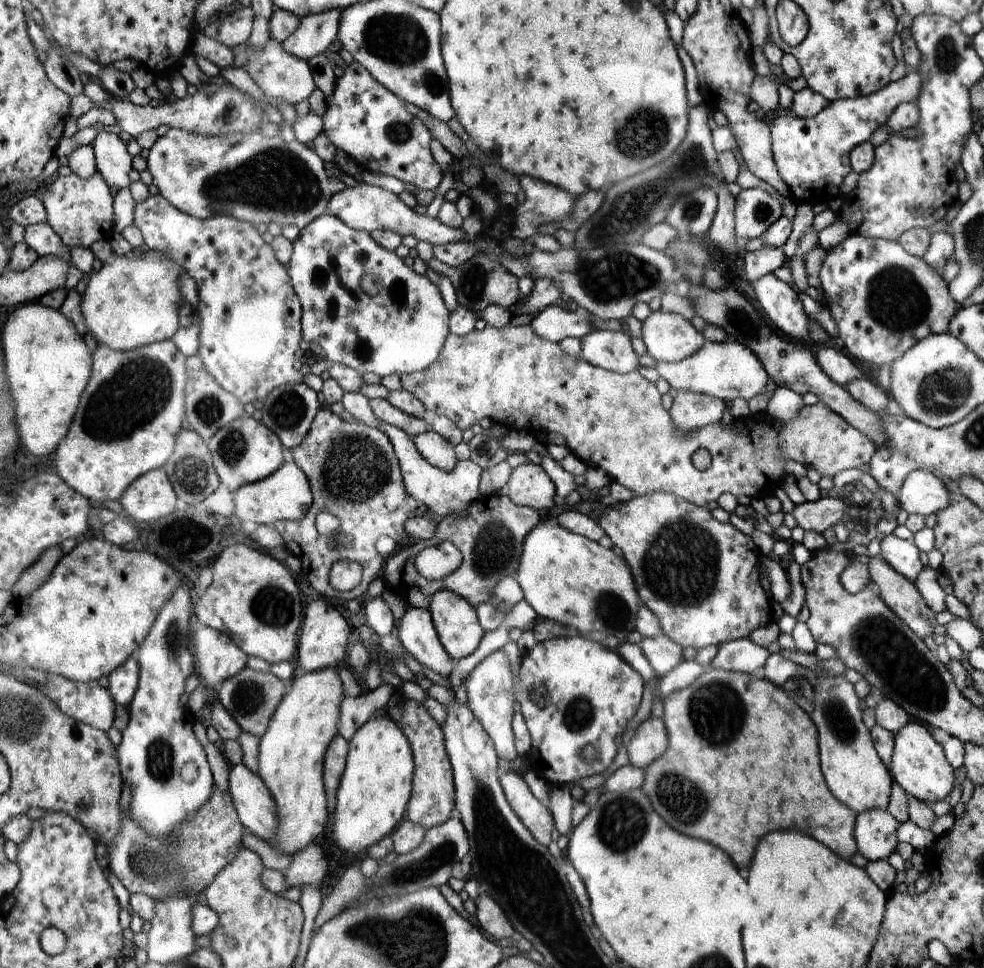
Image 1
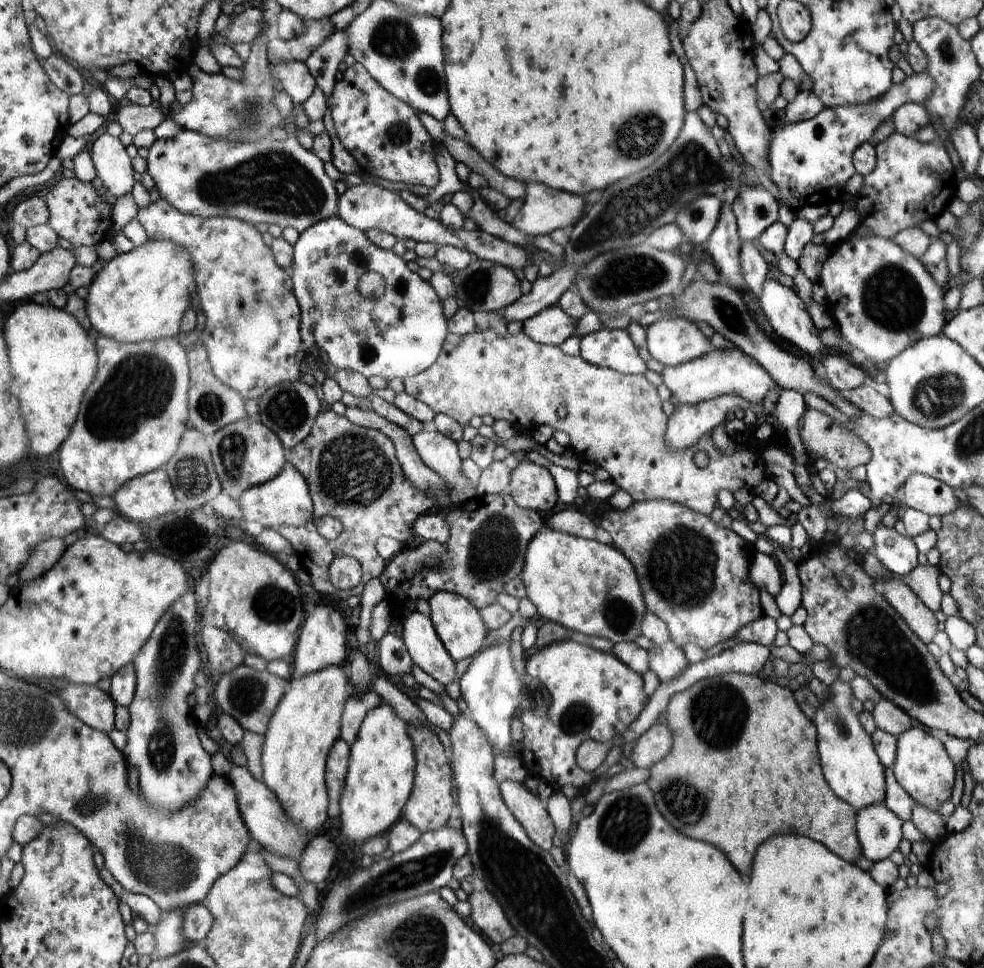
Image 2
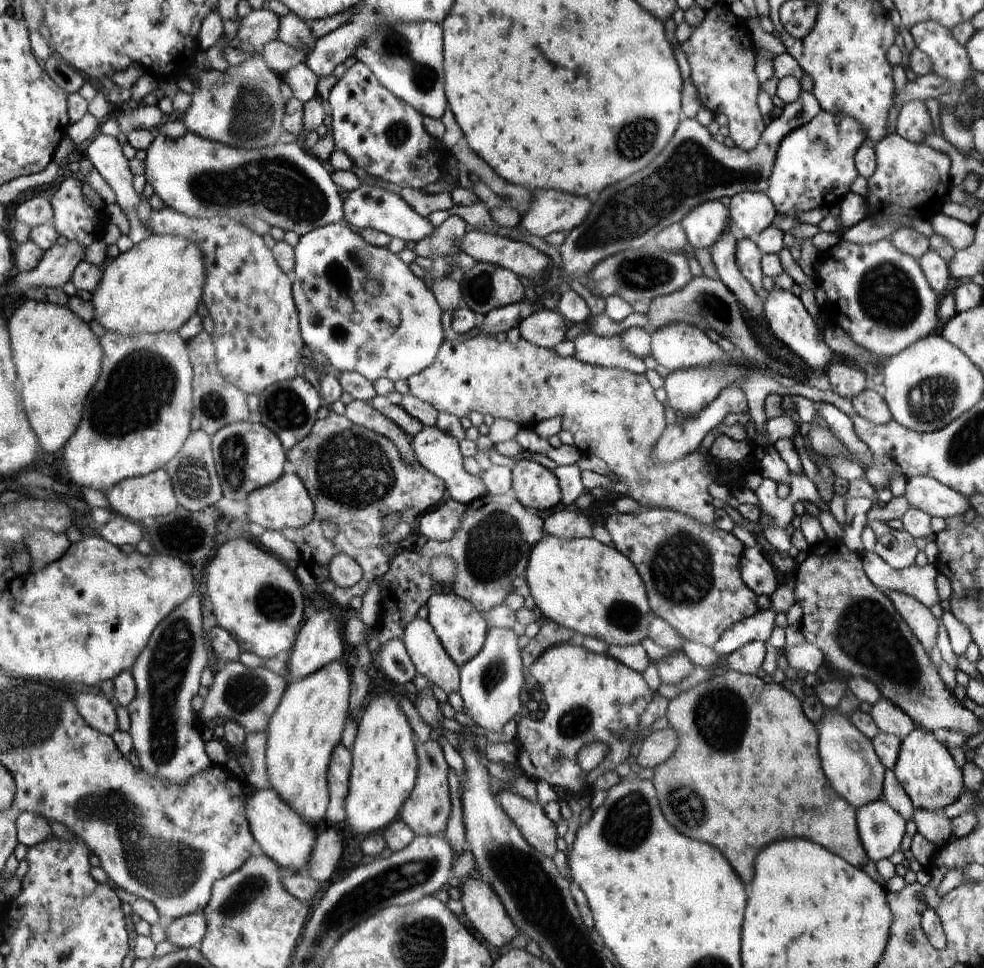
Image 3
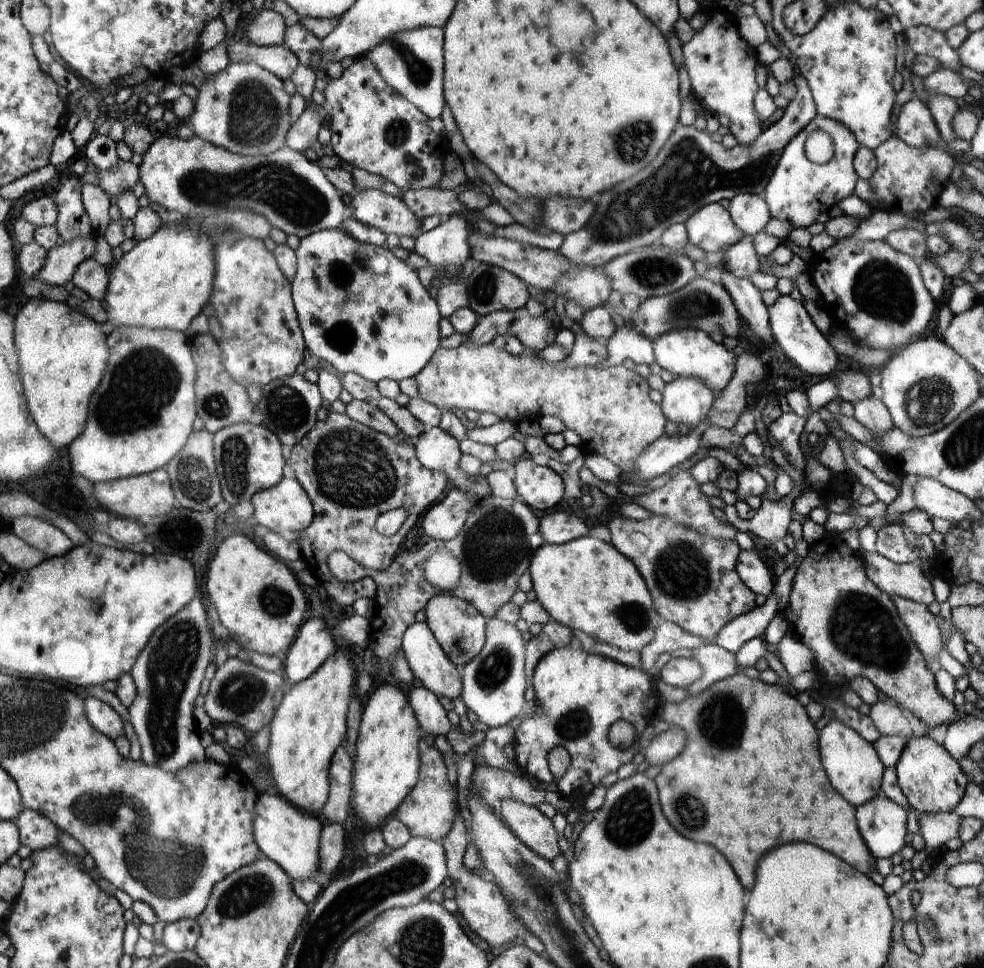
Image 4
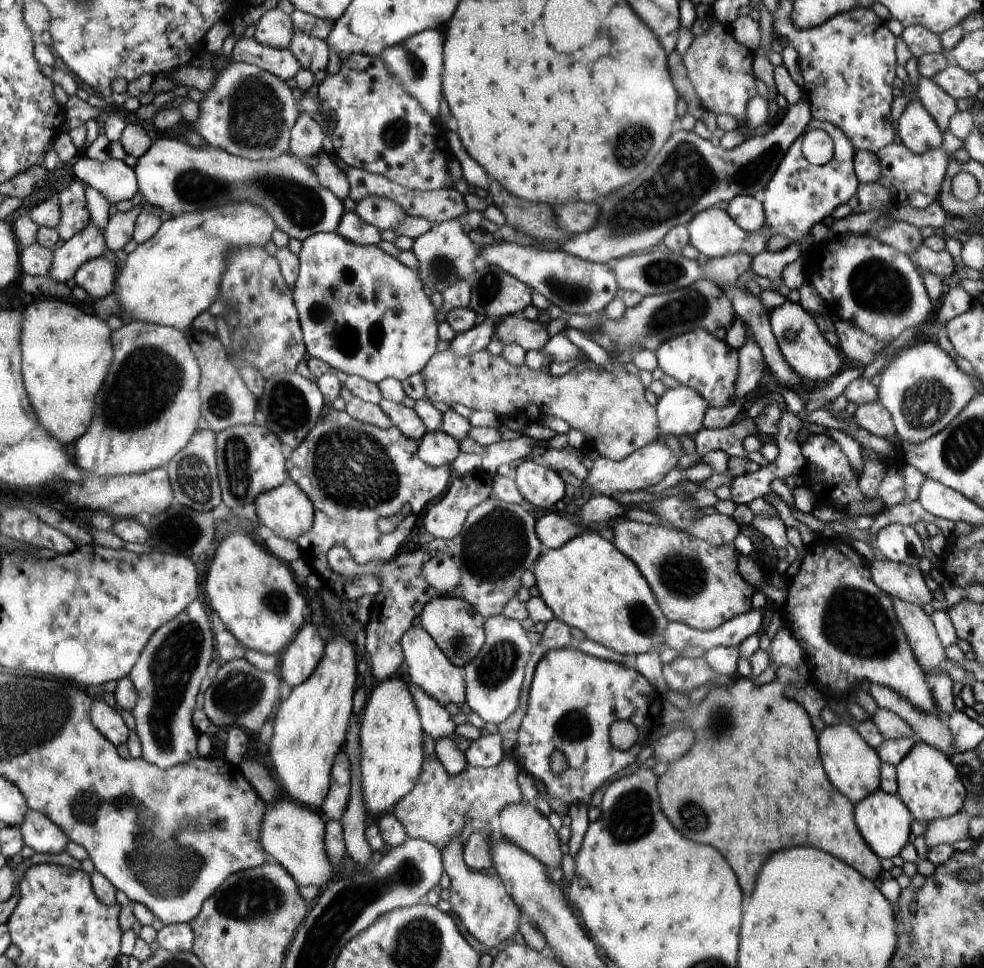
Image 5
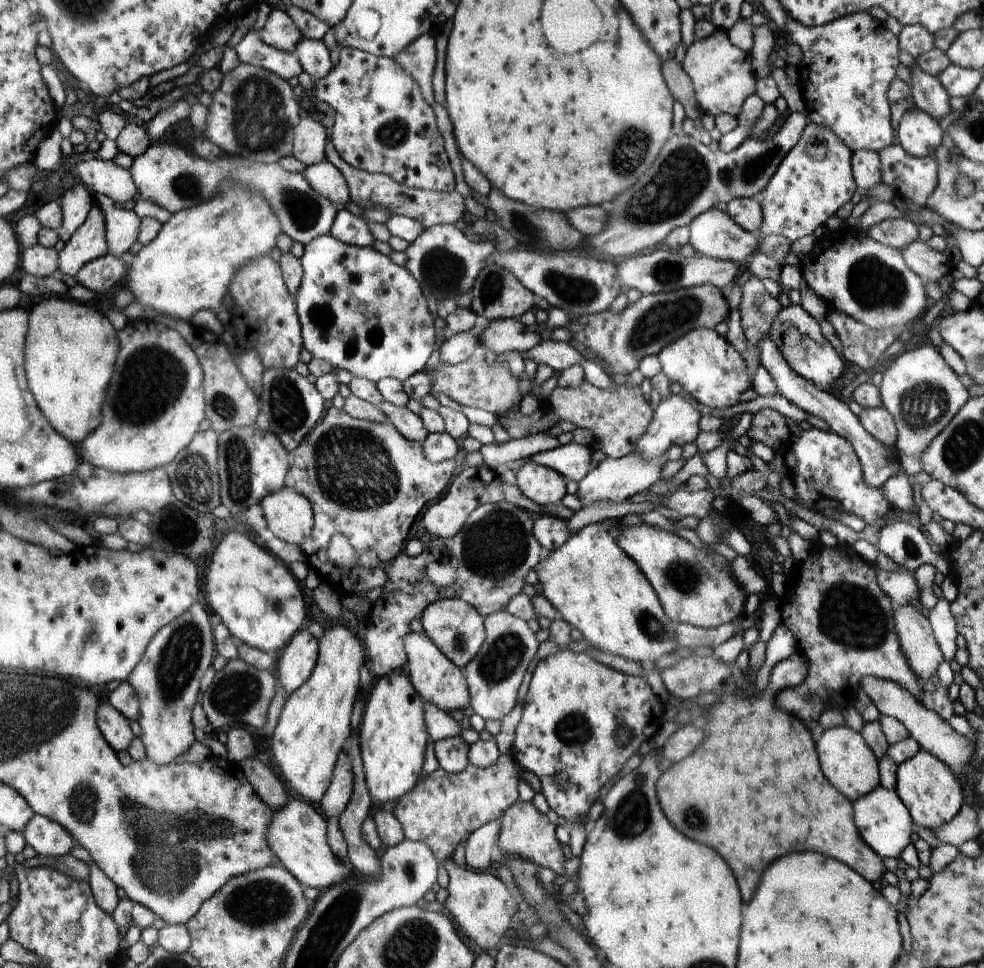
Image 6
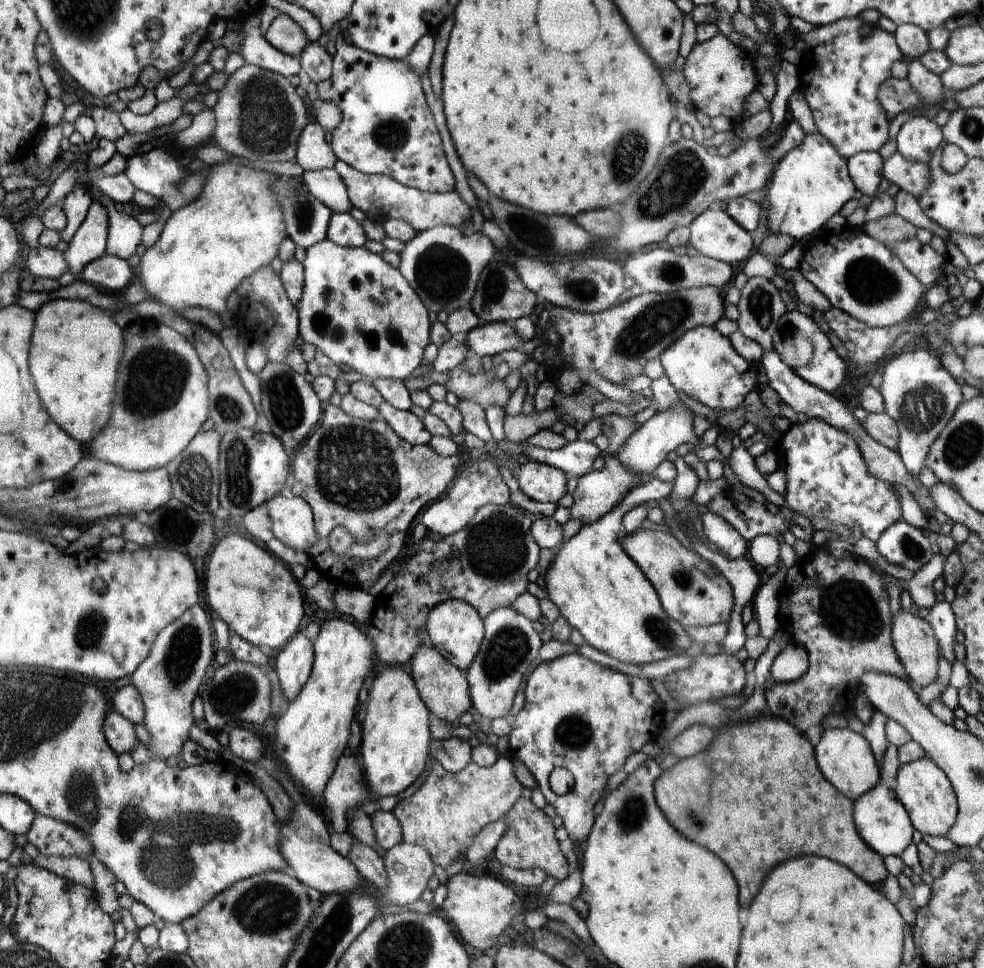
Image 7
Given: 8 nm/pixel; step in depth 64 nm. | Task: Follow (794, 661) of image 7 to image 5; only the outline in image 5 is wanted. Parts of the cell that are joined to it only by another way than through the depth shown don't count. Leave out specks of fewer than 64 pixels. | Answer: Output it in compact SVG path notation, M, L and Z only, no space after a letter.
M807 662L796 668L778 665L775 679L756 686L752 678L736 674L730 686L710 688L708 695L698 704L682 711L670 701L662 703L661 723L686 722L694 730L694 744L682 758L668 764L665 773L658 775L657 789L664 816L670 824L694 842L704 842L720 850L734 874L738 876L744 894L752 894L762 862L768 854L792 846L810 846L836 856L868 878L881 878L881 859L872 852L854 820L854 805L828 780L818 748L816 731L808 713L795 700L784 696L787 686L806 687L811 680Z

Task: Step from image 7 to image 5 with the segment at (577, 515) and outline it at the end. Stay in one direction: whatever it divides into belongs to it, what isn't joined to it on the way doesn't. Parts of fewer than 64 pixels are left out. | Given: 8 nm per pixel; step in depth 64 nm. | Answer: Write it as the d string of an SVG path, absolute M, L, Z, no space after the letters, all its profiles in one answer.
M665 442L646 445L620 462L593 455L594 464L590 468L588 478L582 480L584 483L581 487L582 491L589 490L588 498L592 498L592 494L602 494L602 496L614 499L618 493L646 490L664 480L664 476L680 462L682 455L684 455L684 449L680 452L672 452L670 446Z

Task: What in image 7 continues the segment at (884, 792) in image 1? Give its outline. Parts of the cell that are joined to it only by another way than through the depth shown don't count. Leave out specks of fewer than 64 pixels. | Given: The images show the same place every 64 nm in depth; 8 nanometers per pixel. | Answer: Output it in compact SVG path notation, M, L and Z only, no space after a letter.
M849 728L824 729L821 739L815 746L814 757L824 778L846 798L855 801L876 785L881 784L881 772L870 744L864 736Z

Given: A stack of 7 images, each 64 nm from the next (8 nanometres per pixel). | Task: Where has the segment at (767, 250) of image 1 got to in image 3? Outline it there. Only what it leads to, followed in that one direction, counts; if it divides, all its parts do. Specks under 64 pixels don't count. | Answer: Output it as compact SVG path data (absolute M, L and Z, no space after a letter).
M743 238L737 241L736 252L734 252L736 266L738 266L740 274L756 290L758 298L764 302L768 298L768 292L770 291L764 289L764 286L762 286L762 278L764 278L764 272L762 272L762 255L760 250L758 250L755 239Z

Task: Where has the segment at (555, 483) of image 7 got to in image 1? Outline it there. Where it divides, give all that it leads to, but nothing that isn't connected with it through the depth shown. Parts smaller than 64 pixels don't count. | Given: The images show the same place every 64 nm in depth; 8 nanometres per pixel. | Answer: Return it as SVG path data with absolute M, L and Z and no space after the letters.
M531 462L512 469L504 492L524 508L549 510L555 503L555 484L542 466Z

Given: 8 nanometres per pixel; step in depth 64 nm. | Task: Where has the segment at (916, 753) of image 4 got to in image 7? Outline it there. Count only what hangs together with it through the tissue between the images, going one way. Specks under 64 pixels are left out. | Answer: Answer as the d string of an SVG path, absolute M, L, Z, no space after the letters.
M928 755L910 764L901 764L896 778L896 794L908 812L914 830L926 836L947 838L958 816L957 798L950 780Z

